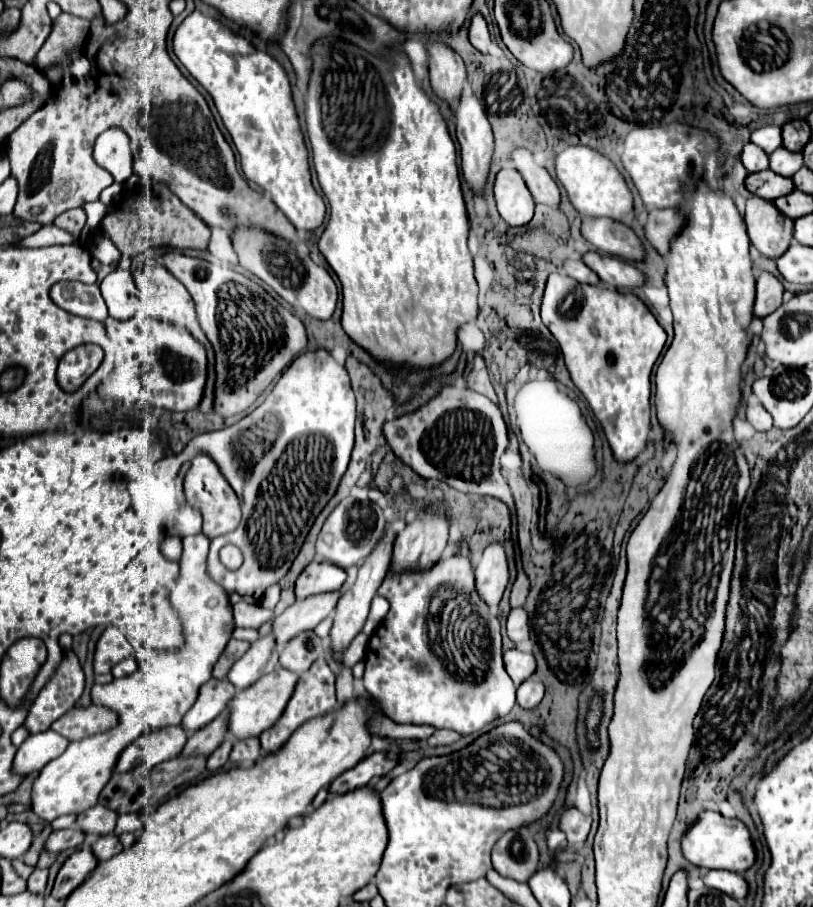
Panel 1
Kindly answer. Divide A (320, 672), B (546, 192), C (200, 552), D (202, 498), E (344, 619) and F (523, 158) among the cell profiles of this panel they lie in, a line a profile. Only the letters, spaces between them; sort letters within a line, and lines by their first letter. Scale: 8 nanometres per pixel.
A
B F
C
D
E

